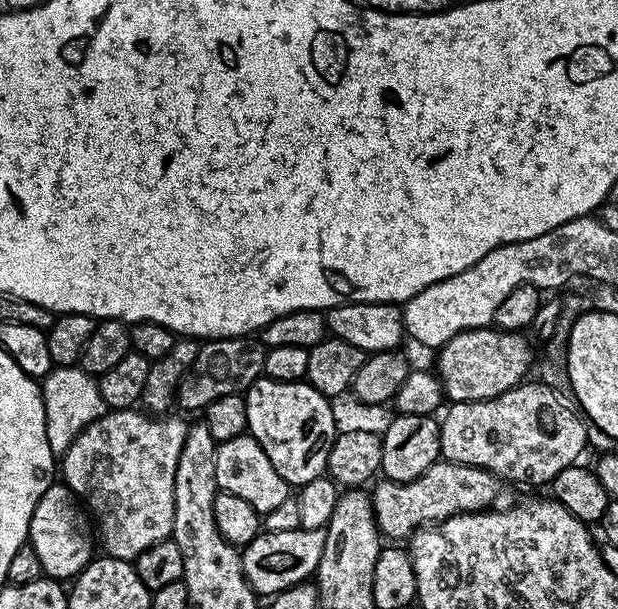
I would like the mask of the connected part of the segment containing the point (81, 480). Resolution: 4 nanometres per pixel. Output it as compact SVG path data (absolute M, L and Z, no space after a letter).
M142 409L107 410L105 415L101 415L96 421L92 421L92 425L84 428L76 437L76 441L72 441L66 454L61 456L61 482L85 504L94 519L98 518L96 531L98 535L102 534L102 543L106 546L105 554L111 559L133 561L140 553L144 553L144 549L169 539L174 534L172 517L176 469L180 465L180 449L184 449L188 423L187 420L166 418L170 417L155 417Z

